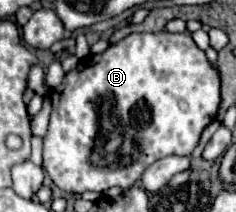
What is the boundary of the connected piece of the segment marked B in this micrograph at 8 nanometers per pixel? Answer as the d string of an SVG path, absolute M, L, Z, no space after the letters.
M162 30L162 32L156 32L156 34L130 34L130 36L122 38L116 44L110 44L102 54L90 54L88 58L80 60L80 64L72 72L68 72L64 76L62 84L50 90L50 100L52 100L52 114L50 114L48 132L44 136L44 170L48 172L52 182L58 188L62 188L62 190L66 190L70 194L74 194L74 192L82 194L86 190L104 192L104 190L114 188L114 186L118 186L122 190L128 190L140 180L142 172L152 162L156 162L156 160L160 160L164 156L170 156L170 154L190 156L194 152L194 148L200 142L202 130L216 118L216 112L218 112L218 106L220 106L220 74L210 64L210 60L206 58L204 50L200 50L196 46L196 42L192 40L192 36L188 32L172 34L168 30Z

